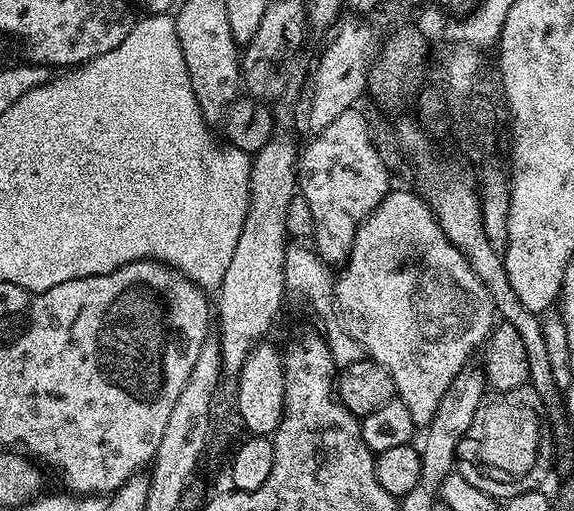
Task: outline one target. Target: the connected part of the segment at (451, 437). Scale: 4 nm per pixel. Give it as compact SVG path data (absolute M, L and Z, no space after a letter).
M466 366L455 374L455 382L447 386L447 394L439 402L439 410L435 410L435 418L424 429L425 448L423 447L423 459L421 462L422 477L440 478L449 475L455 468L455 455L460 453L466 443L471 422L475 422L475 410L479 410L481 401L487 396L487 381L484 371L480 367Z

